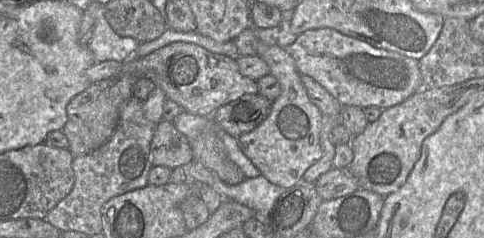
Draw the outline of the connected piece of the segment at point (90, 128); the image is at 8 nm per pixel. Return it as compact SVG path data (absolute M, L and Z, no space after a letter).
M171 43L144 57L130 58L122 62L121 72L117 76L91 83L86 90L70 100L66 108L68 119L61 131L68 139L68 150L73 157L89 154L111 138L118 124L121 108L133 97L134 85L141 78L151 80L164 92L167 100L176 102L185 112L205 117L211 117L216 109L243 95L258 93L257 82L240 73L236 58L212 53L194 43Z

